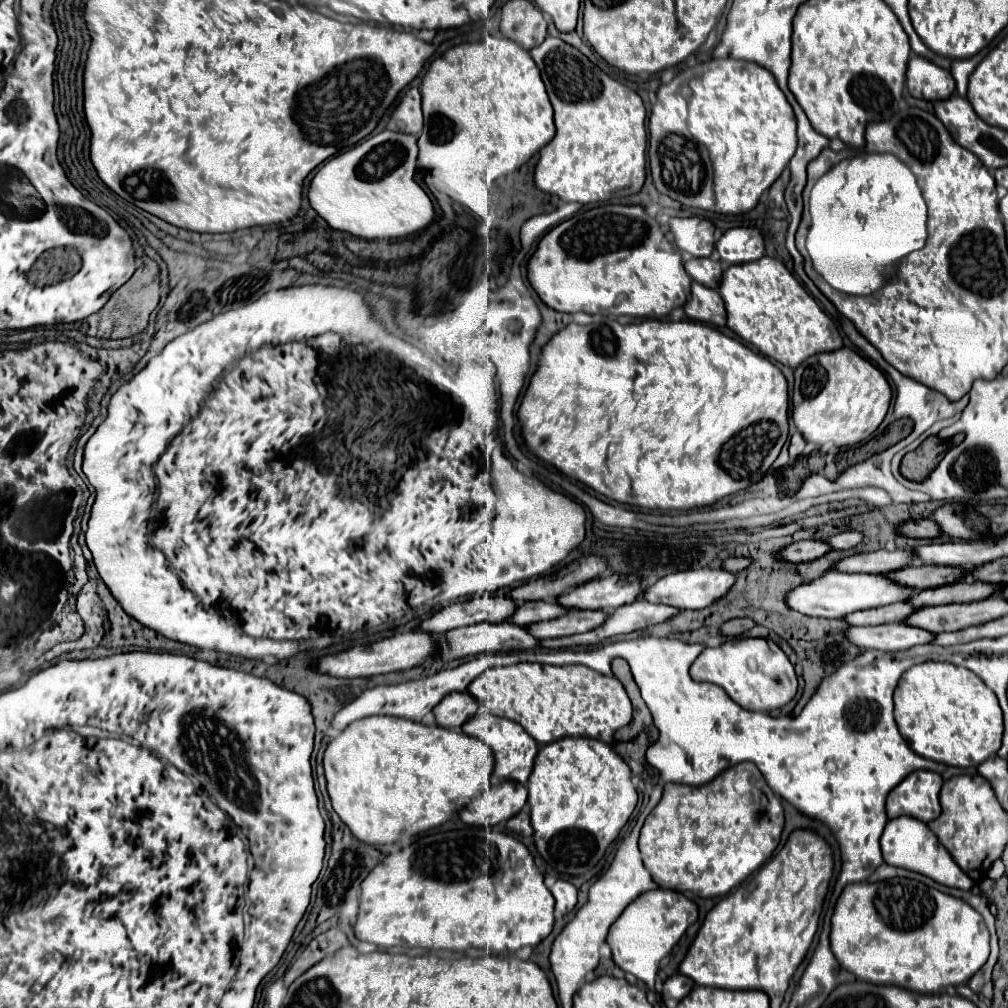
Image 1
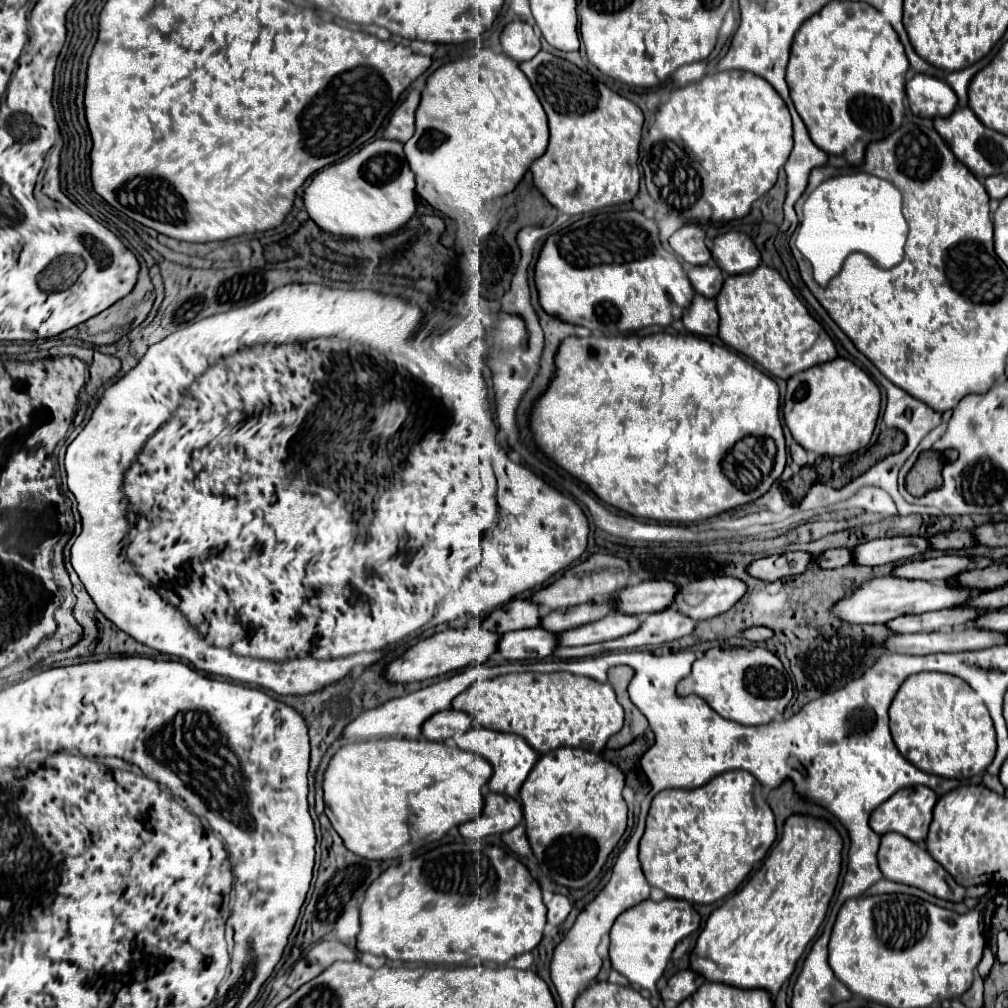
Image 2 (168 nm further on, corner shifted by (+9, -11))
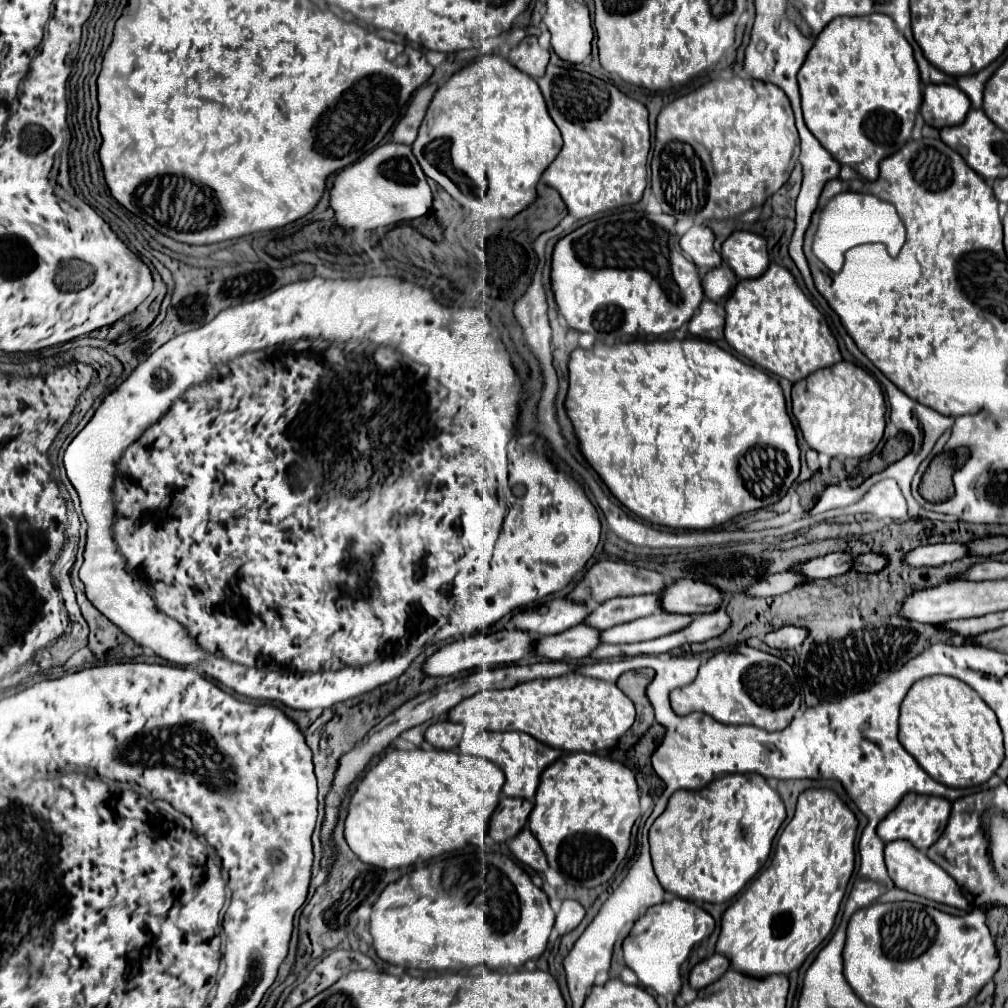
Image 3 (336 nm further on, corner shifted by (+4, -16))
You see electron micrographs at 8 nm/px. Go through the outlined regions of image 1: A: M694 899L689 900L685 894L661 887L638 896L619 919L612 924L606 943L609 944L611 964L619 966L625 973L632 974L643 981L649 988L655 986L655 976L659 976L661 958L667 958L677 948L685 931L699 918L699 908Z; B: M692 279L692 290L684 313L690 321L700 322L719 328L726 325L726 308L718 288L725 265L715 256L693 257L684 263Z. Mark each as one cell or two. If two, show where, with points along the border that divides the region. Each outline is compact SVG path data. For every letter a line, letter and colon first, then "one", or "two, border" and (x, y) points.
A: one
B: two, border (692, 281), (697, 281), (717, 289)

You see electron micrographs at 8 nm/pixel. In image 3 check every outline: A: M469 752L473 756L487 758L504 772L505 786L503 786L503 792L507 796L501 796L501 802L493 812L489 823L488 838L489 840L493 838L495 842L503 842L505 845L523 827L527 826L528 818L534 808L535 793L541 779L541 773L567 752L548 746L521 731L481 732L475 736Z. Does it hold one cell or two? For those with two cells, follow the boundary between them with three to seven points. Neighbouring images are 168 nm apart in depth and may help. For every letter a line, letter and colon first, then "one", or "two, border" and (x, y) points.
A: two, border (507, 796), (523, 797), (533, 801)

